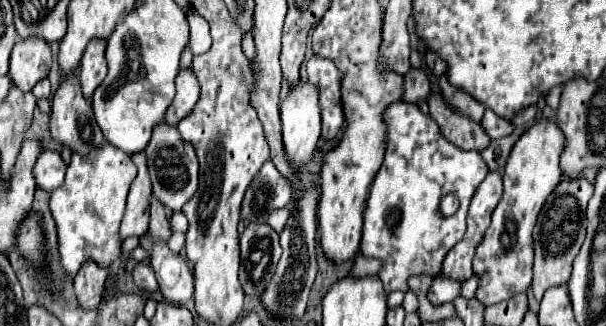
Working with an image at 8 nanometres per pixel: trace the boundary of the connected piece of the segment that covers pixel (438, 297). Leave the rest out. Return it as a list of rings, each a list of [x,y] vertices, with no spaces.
[[[435,277],[431,287],[429,287],[429,293],[427,293],[427,299],[431,301],[431,305],[443,305],[443,303],[451,303],[459,297],[459,287],[461,283],[455,283],[451,279],[441,279],[441,277]]]

